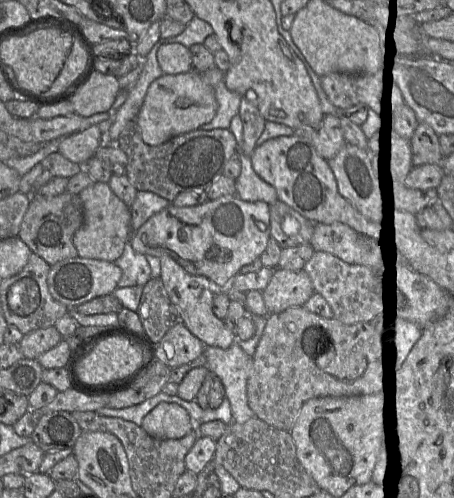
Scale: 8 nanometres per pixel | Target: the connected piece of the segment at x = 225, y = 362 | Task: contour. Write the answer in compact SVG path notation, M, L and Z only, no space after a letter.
M235 342L226 349L208 346L203 352L206 367L218 377L225 388L231 405L233 421L243 423L256 417L247 401L247 379L251 373L253 359Z

